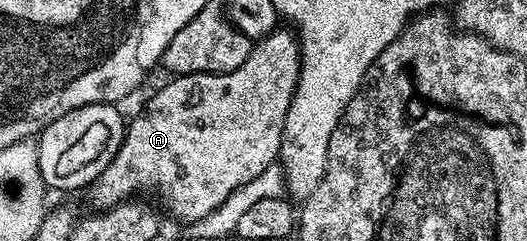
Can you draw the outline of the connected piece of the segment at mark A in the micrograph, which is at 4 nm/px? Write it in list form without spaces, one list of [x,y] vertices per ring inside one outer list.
[[[279,28],[272,31],[268,37],[257,39],[250,47],[248,60],[244,60],[244,64],[240,64],[240,68],[229,70],[226,74],[179,74],[171,77],[169,79],[171,82],[164,83],[147,100],[146,107],[134,119],[129,119],[126,134],[122,138],[122,143],[116,152],[116,156],[112,156],[108,168],[104,168],[104,172],[100,172],[98,179],[89,187],[90,202],[94,205],[94,208],[104,211],[110,206],[133,199],[135,196],[146,196],[142,194],[146,194],[151,190],[170,209],[172,217],[179,218],[180,221],[187,222],[187,224],[193,224],[218,208],[232,191],[238,189],[239,186],[248,184],[256,176],[260,176],[260,172],[264,172],[269,166],[275,165],[279,161],[278,153],[282,147],[282,133],[284,132],[284,120],[288,112],[288,104],[298,88],[298,73],[302,67],[298,39],[289,29],[287,30]]]

